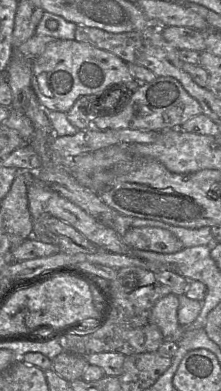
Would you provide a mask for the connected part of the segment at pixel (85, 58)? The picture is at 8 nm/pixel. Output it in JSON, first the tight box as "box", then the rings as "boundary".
{"box":[31,39,134,113],"boundary":[[[56,39],[34,60],[31,88],[46,111],[67,113],[81,96],[100,95],[112,84],[134,80],[128,64],[115,54],[75,39]]]}

